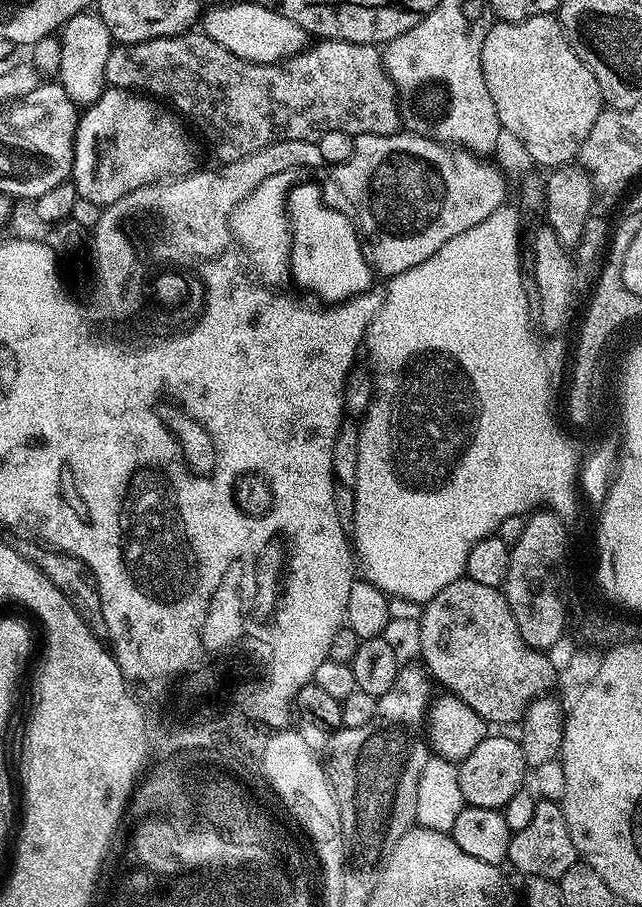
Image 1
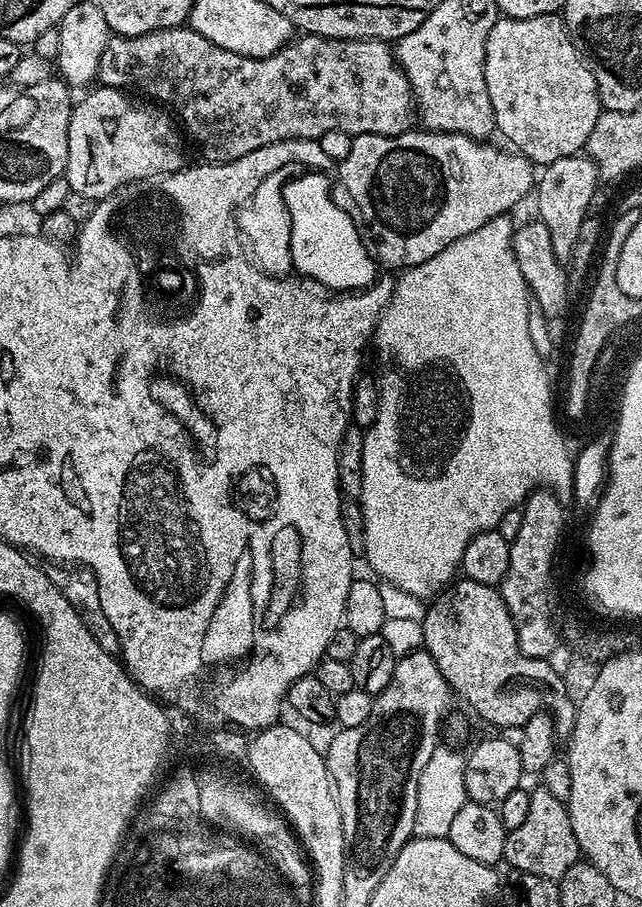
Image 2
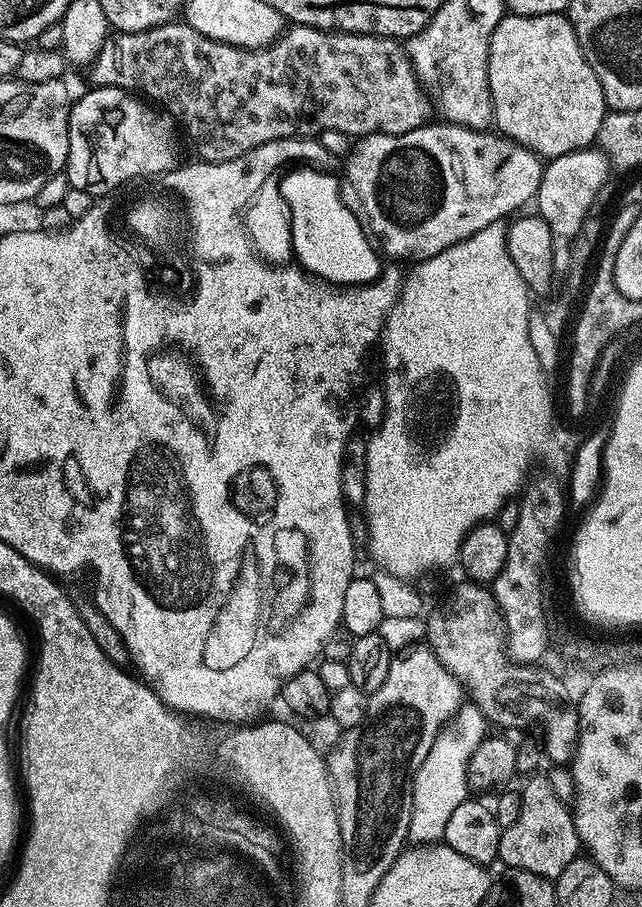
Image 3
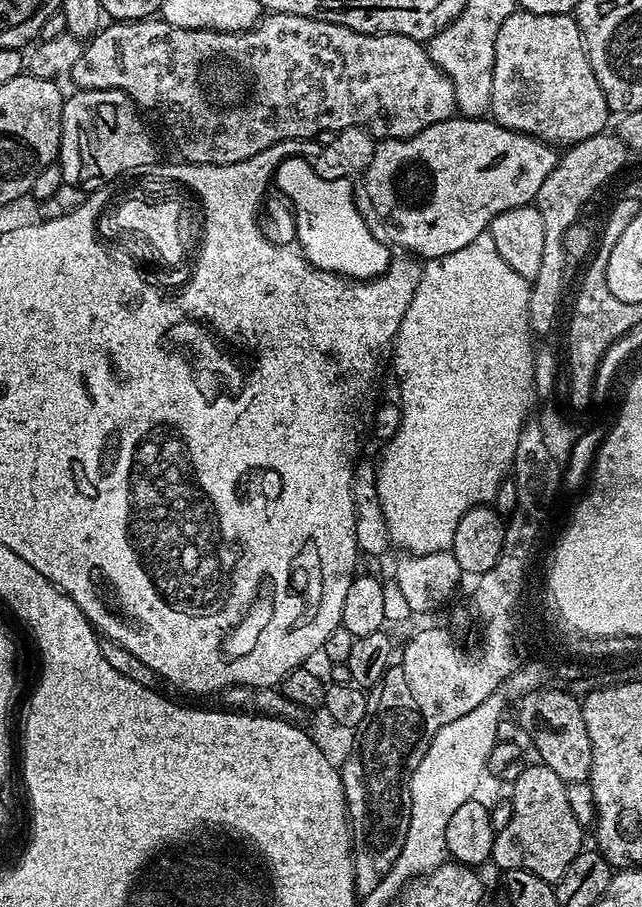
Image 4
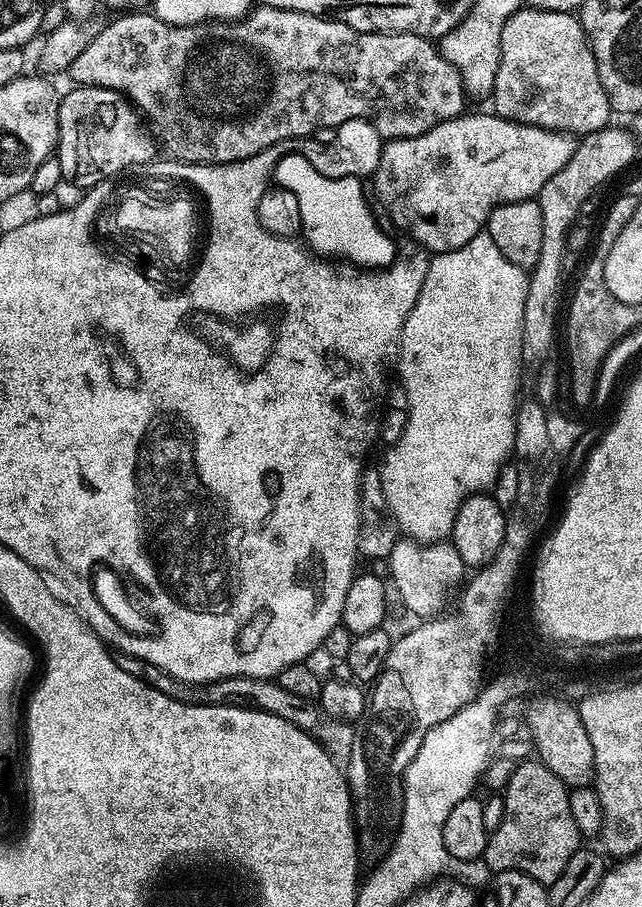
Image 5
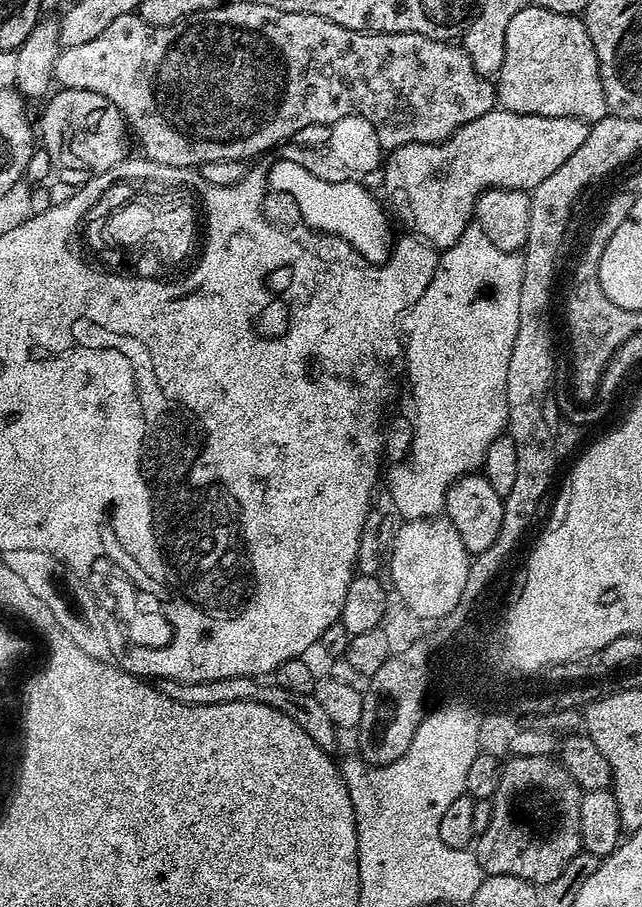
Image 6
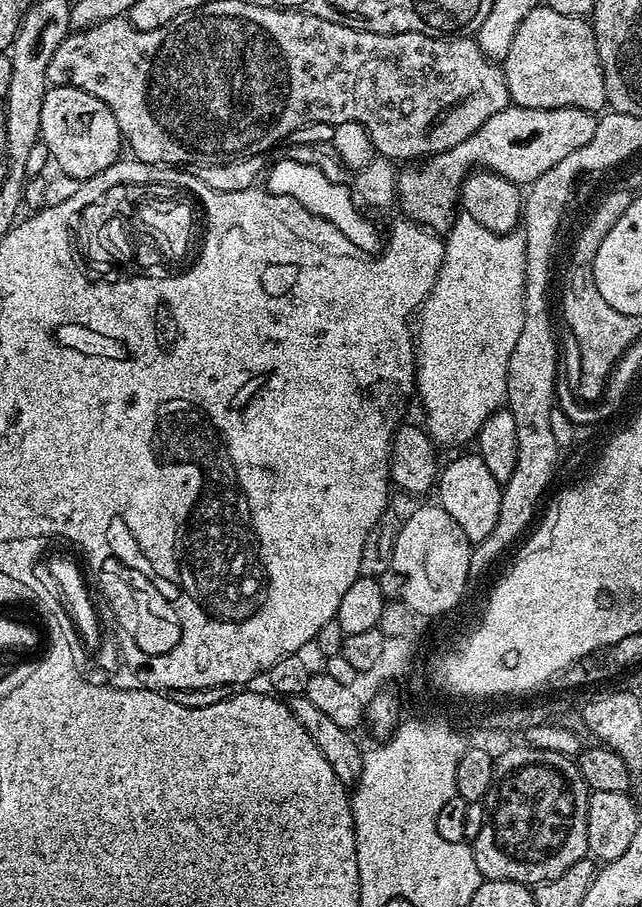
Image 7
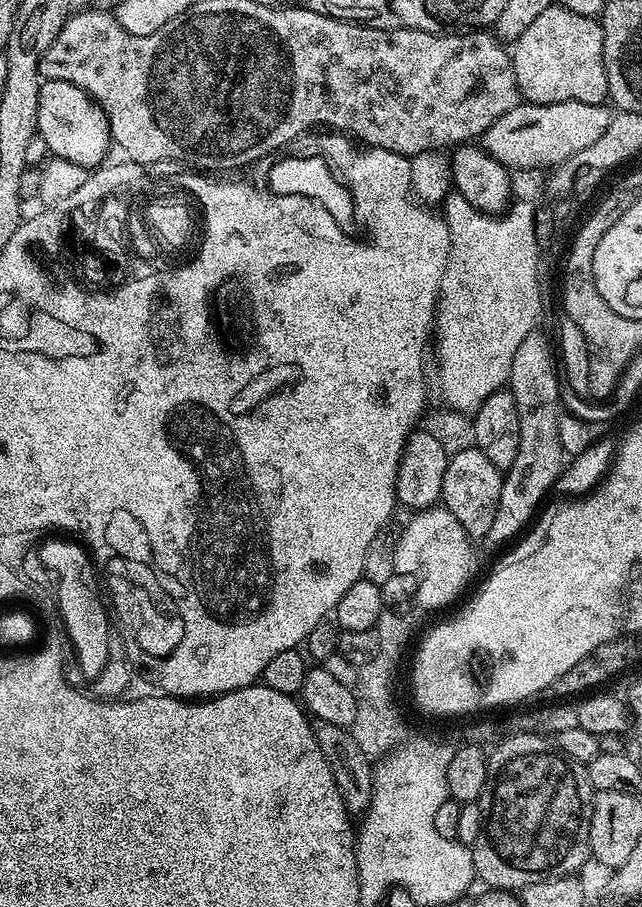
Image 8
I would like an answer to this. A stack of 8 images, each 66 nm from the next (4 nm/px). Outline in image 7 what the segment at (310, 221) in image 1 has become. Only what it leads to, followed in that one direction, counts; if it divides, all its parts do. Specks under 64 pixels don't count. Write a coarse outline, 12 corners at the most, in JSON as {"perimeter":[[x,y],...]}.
{"perimeter":[[287,158],[267,191],[342,230],[357,253],[381,251],[375,222],[344,182]]}

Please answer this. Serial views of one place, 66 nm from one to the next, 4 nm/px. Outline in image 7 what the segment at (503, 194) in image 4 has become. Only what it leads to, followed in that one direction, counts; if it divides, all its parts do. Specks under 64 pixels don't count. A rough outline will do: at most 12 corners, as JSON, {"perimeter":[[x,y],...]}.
{"perimeter":[[509,106],[396,177],[398,208],[447,233],[483,170],[527,186],[594,138],[581,108]]}

